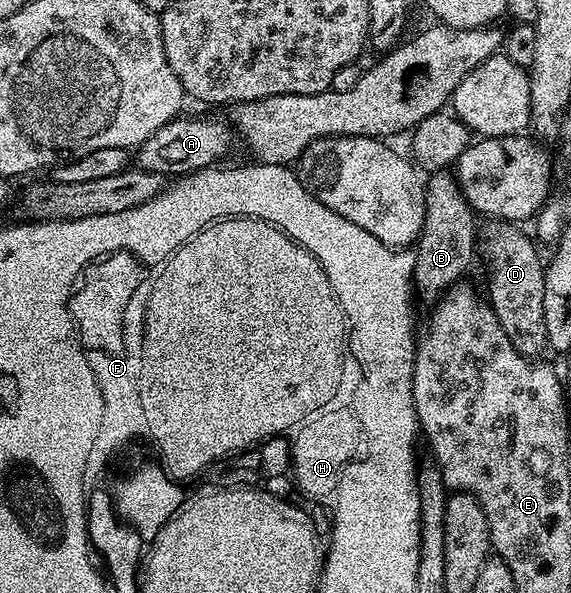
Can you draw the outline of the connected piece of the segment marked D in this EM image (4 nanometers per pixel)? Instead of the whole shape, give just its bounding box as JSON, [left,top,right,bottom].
[482,224,546,359]

